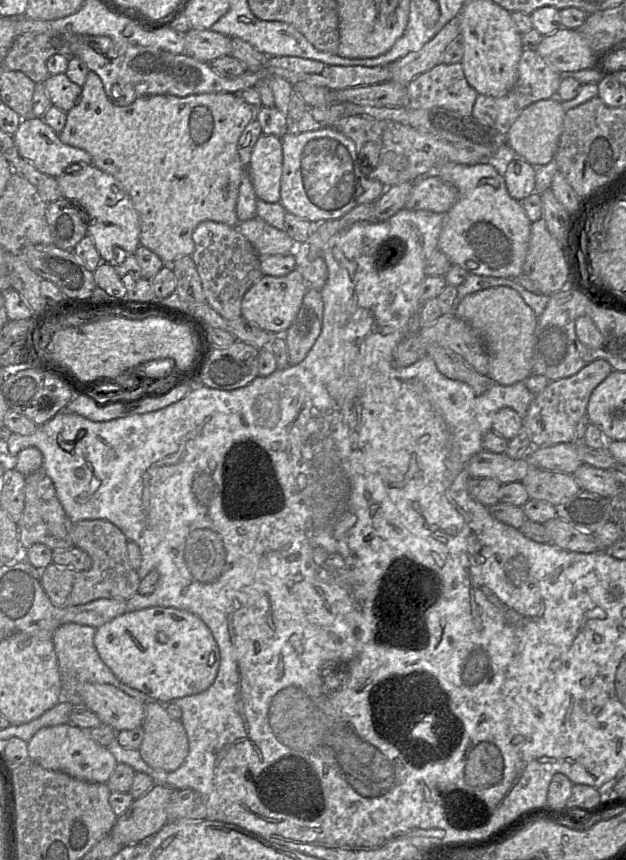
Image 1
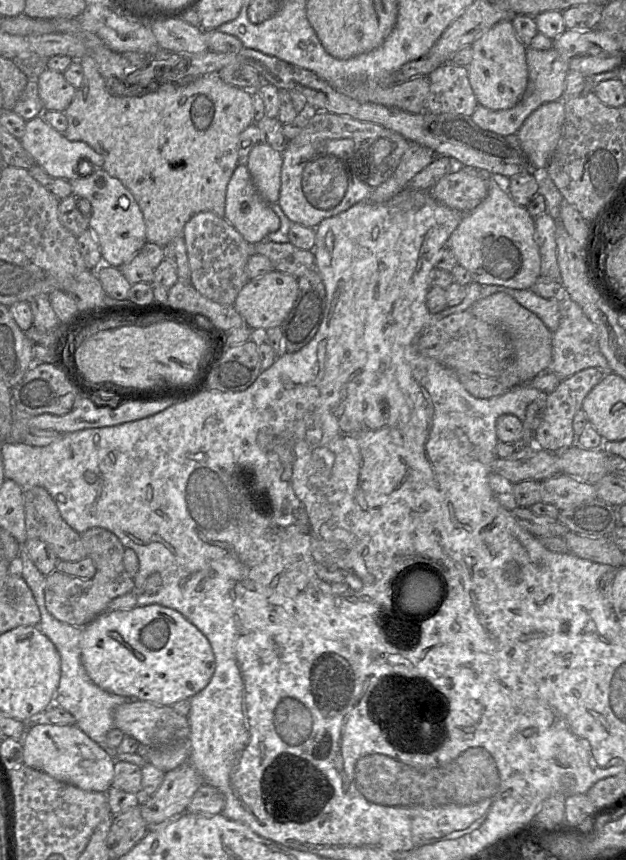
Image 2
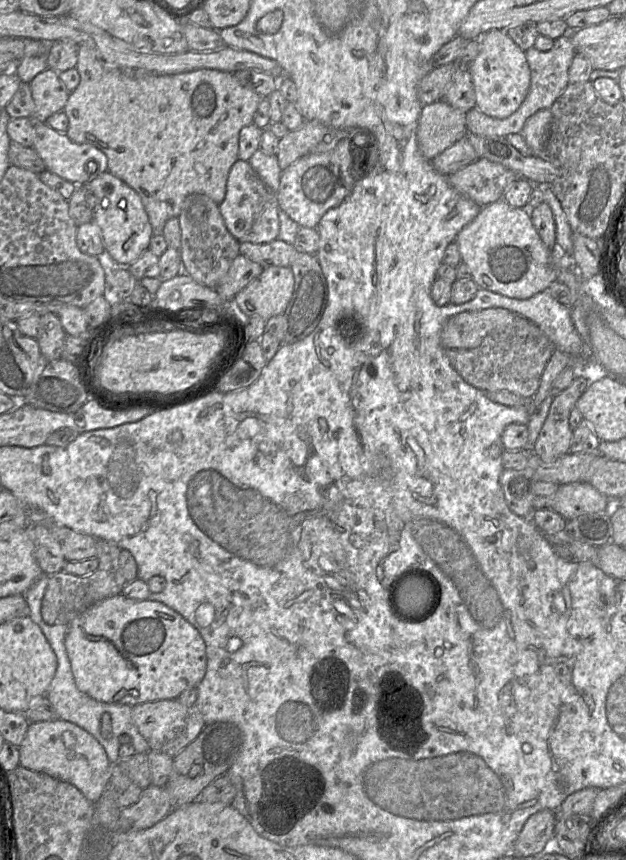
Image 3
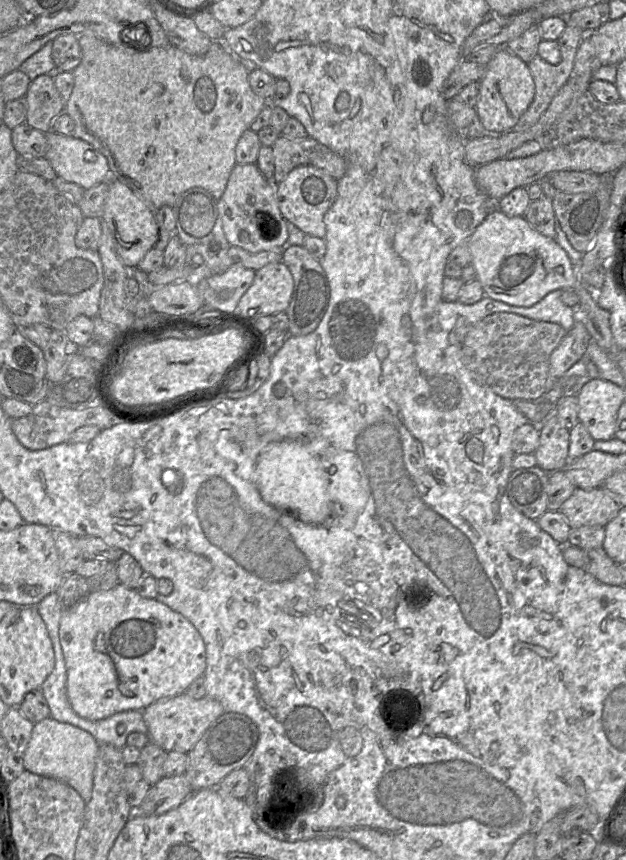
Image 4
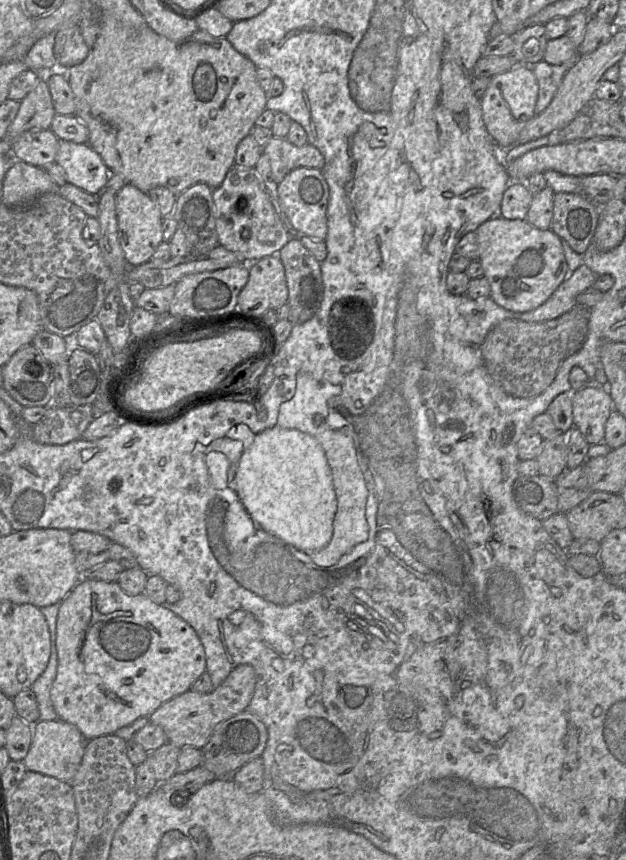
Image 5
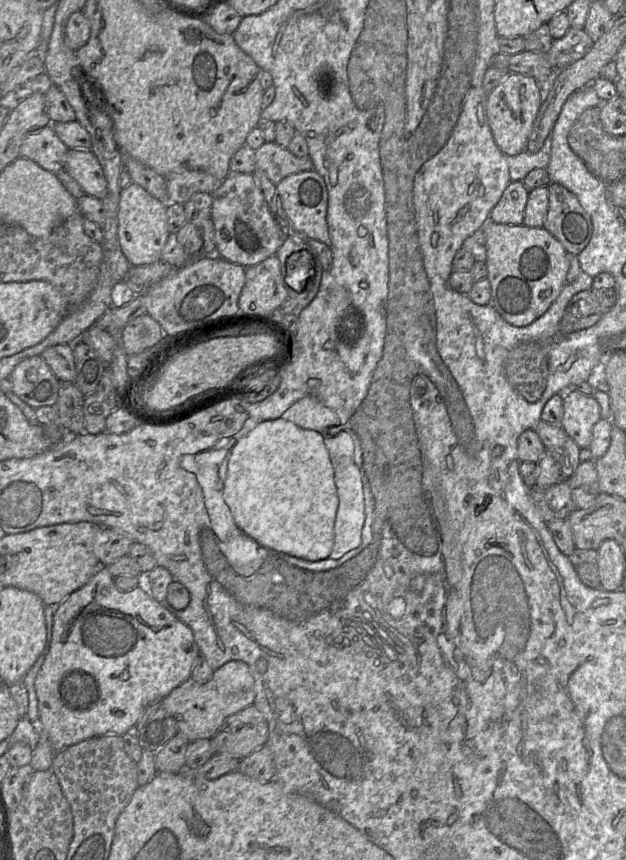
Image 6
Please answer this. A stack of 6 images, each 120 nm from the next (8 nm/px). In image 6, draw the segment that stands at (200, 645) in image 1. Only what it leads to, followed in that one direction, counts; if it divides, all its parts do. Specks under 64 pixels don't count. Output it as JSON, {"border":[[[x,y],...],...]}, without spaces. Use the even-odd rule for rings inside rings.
{"border":[[[100,566],[82,588],[71,593],[58,605],[54,613],[52,642],[49,652],[37,673],[35,691],[38,699],[38,727],[43,737],[48,739],[56,752],[90,738],[104,735],[122,736],[127,732],[133,732],[146,707],[151,704],[161,703],[171,691],[191,678],[194,663],[200,655],[191,629],[168,612],[159,602],[152,599],[144,586],[138,586],[132,591],[120,591],[114,584],[114,578],[106,566]]]}

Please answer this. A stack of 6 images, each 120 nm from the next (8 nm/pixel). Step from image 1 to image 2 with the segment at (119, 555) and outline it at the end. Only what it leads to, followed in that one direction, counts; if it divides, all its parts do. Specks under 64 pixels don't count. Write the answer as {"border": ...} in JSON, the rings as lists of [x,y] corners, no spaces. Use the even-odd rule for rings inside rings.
{"border":[[[94,527],[81,534],[81,539],[96,567],[95,574],[88,579],[71,576],[55,570],[46,576],[45,606],[57,620],[83,628],[96,616],[106,610],[116,597],[135,589],[133,578],[126,572],[123,564],[125,547],[119,538],[104,528]]]}

